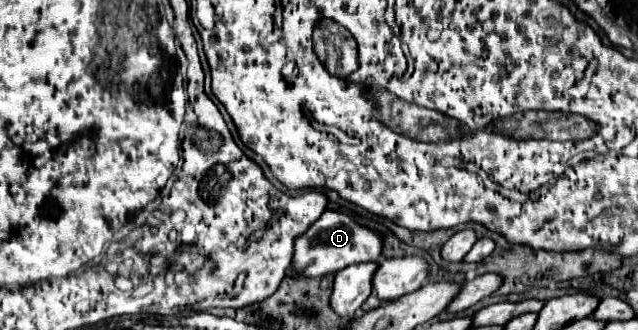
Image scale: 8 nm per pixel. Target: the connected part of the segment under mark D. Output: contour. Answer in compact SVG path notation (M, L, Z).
M326 210L322 214L322 218L318 218L318 222L314 222L304 236L296 238L294 258L292 258L292 276L336 274L338 270L342 270L350 264L378 260L382 246L384 246L384 236L378 230L358 224L354 218L350 218L344 212Z

